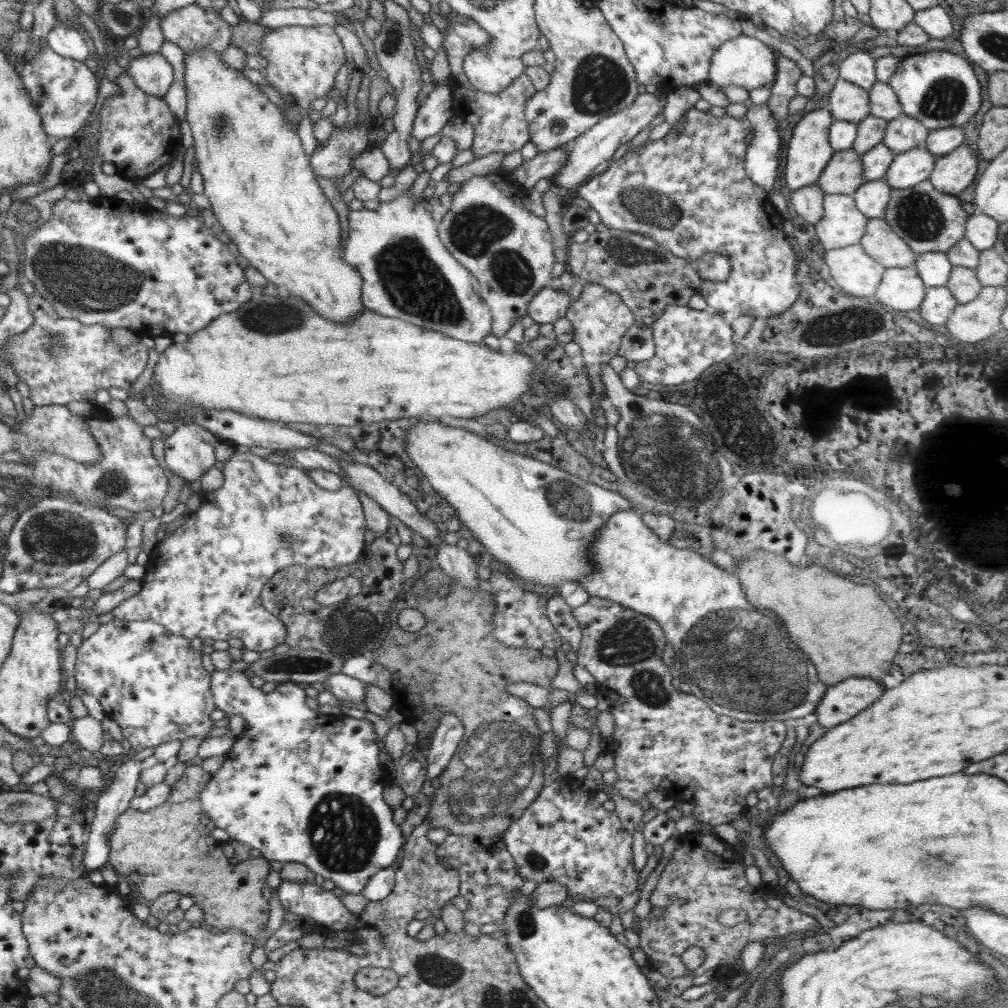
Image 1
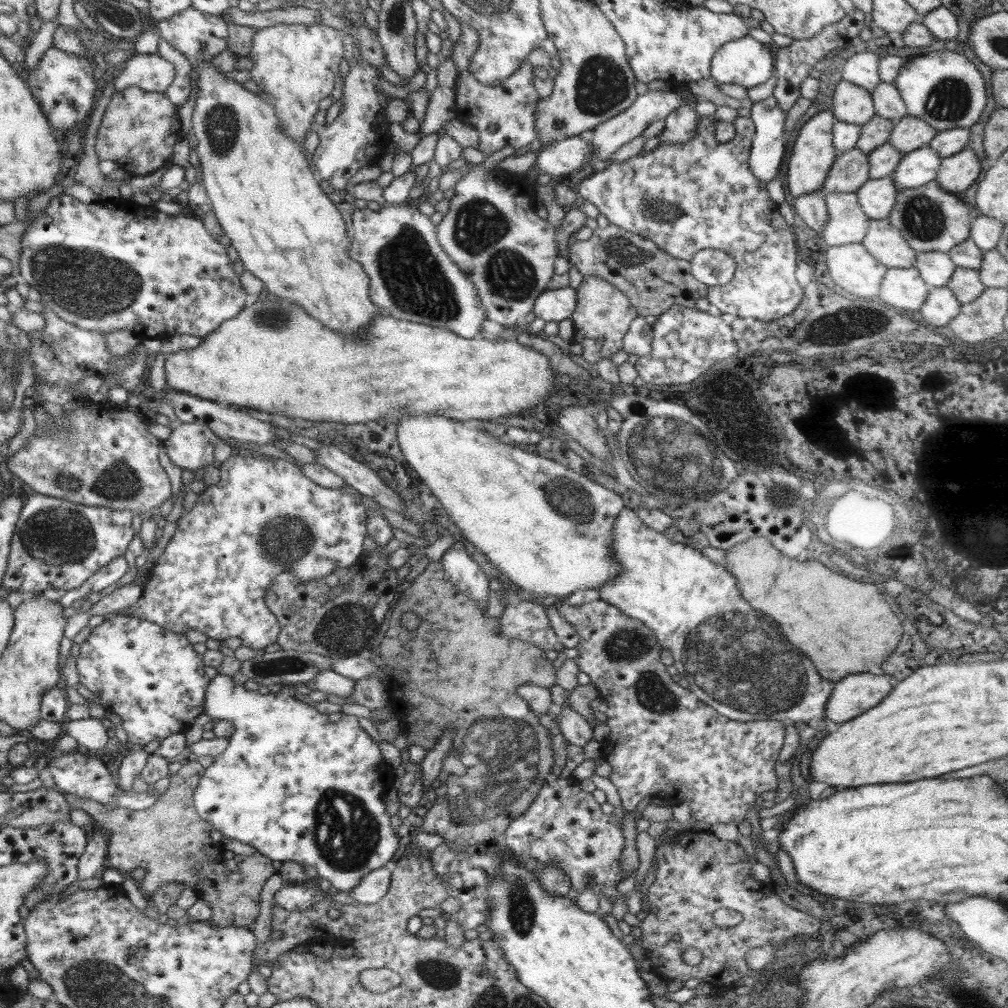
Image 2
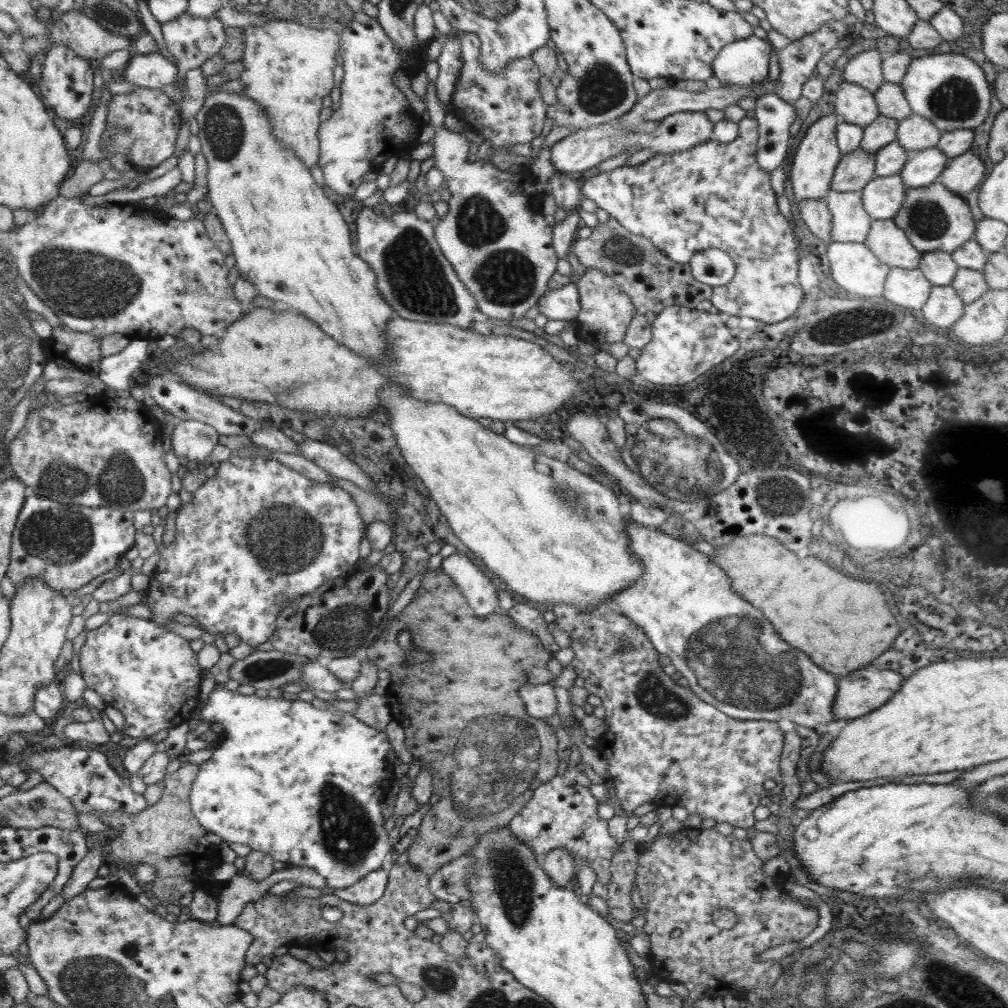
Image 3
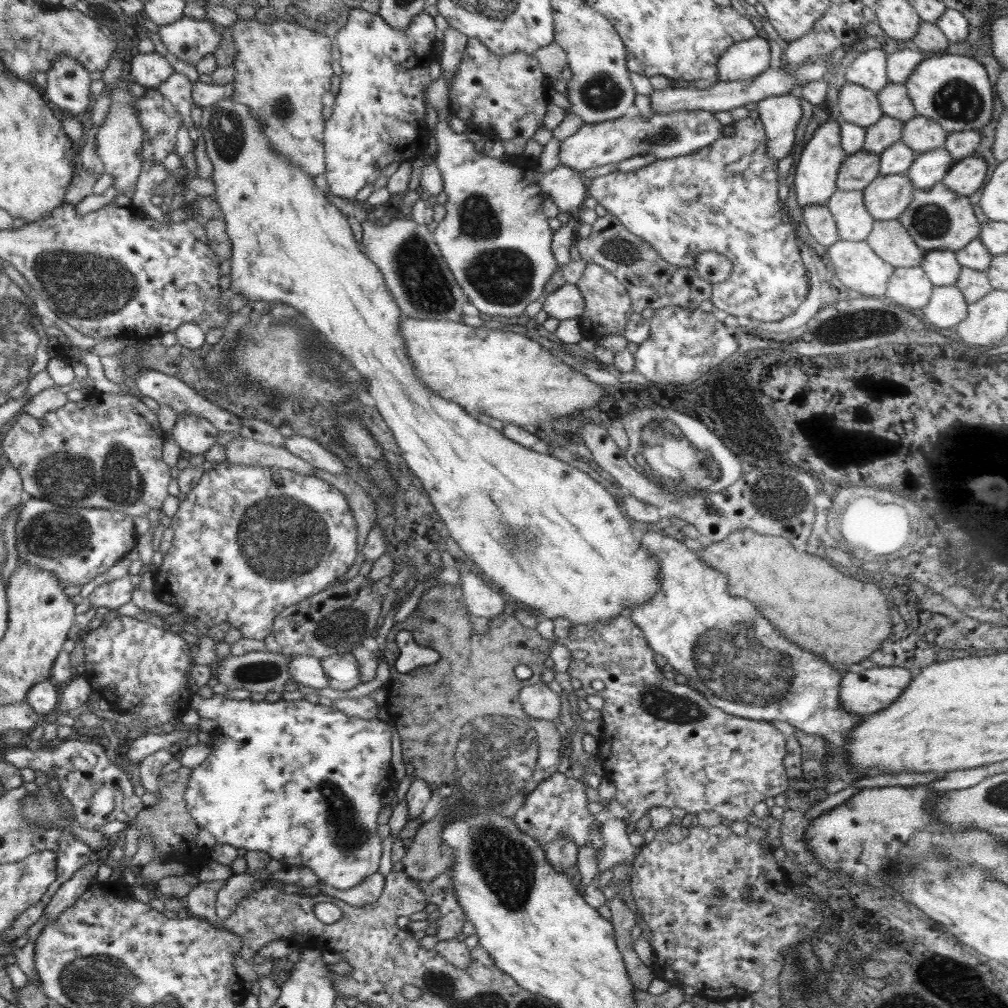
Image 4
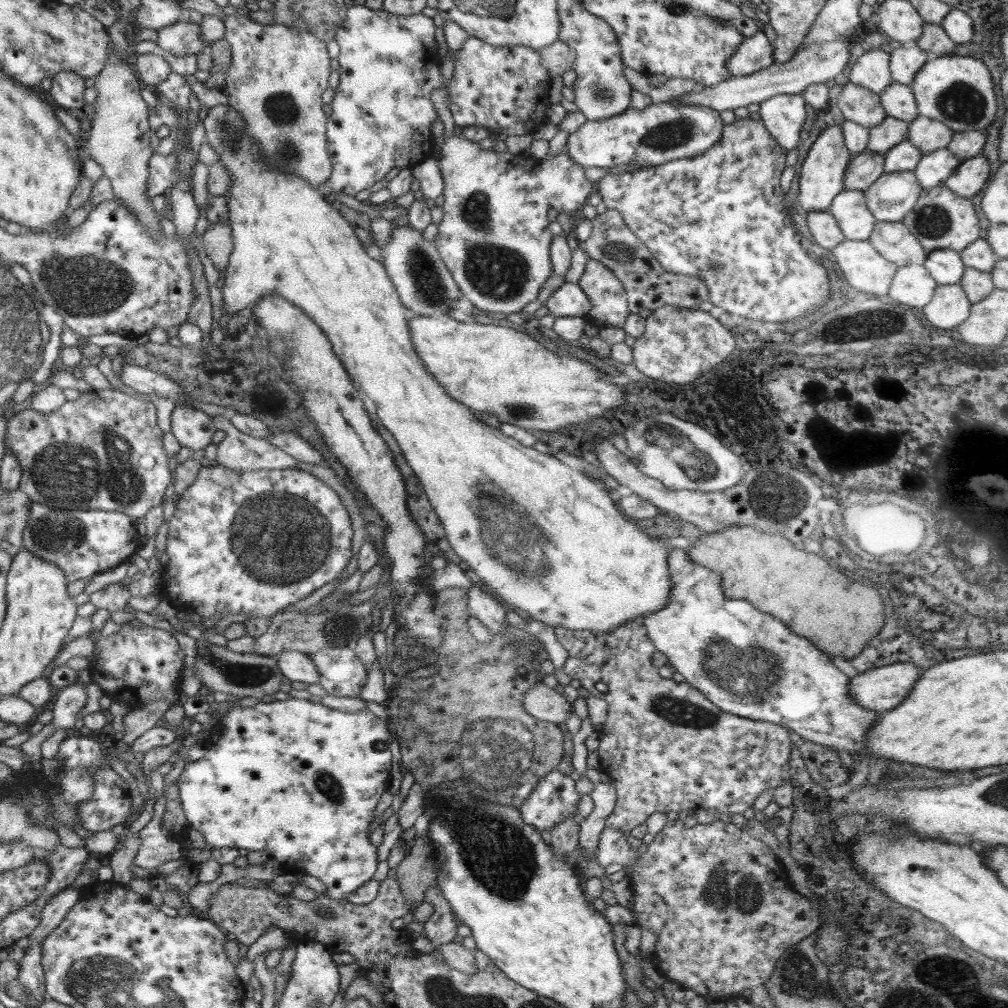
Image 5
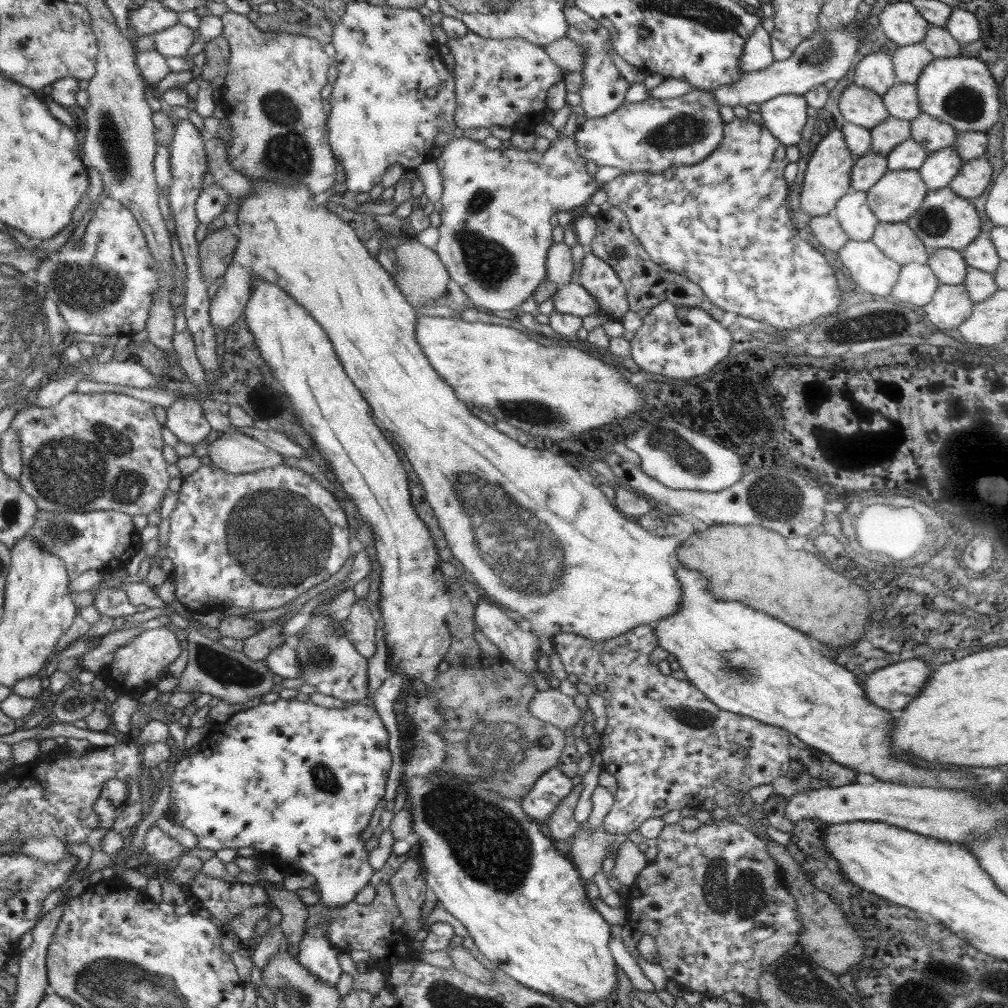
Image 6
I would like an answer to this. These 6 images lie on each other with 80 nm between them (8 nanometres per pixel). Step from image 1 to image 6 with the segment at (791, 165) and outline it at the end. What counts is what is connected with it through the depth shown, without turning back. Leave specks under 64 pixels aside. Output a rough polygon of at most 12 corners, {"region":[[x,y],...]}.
{"region":[[840,129],[810,157],[795,209],[832,214],[852,192],[855,158]]}

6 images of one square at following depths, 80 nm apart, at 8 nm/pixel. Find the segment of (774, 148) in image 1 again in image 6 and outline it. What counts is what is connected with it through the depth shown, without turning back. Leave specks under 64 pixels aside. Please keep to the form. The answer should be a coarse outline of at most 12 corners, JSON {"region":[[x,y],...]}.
{"region":[[803,95],[759,104],[763,125],[786,147],[801,140]]}

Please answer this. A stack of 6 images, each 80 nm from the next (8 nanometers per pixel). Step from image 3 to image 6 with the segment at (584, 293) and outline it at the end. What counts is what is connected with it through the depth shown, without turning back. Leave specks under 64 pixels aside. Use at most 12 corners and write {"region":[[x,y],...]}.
{"region":[[587,248],[579,283],[598,312],[622,321],[629,312],[623,282]]}

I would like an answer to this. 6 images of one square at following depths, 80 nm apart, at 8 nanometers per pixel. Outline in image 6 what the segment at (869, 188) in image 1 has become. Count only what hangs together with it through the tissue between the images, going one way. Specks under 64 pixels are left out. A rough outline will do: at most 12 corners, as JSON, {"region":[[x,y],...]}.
{"region":[[918,170],[888,171],[866,192],[879,222],[906,222],[929,189]]}

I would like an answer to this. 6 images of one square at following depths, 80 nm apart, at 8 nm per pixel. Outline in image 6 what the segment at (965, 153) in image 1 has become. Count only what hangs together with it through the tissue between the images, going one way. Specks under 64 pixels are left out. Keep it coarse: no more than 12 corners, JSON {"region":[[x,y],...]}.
{"region":[[986,156],[965,161],[949,188],[972,200],[992,182]]}

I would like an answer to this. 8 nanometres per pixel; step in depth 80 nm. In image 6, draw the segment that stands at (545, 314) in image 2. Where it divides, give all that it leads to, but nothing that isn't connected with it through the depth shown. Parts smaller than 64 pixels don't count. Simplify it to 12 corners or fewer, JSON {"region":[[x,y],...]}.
{"region":[[579,282],[557,287],[558,313],[583,318],[597,300]]}

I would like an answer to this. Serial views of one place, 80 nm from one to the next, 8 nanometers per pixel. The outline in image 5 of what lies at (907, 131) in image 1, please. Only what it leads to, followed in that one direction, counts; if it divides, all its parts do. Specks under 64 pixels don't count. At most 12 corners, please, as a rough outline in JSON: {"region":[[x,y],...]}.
{"region":[[918,115],[907,139],[922,153],[947,148],[953,130]]}

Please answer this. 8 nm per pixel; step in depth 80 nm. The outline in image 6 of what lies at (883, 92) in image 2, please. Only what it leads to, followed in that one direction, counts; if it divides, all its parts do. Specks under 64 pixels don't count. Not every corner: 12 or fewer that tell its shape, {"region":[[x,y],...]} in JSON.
{"region":[[897,82],[881,97],[889,116],[921,113],[915,84]]}

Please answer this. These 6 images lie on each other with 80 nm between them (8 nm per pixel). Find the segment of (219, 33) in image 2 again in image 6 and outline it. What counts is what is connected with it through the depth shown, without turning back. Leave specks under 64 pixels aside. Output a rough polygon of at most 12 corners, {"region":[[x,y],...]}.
{"region":[[178,22],[152,33],[162,56],[190,53],[197,29]]}

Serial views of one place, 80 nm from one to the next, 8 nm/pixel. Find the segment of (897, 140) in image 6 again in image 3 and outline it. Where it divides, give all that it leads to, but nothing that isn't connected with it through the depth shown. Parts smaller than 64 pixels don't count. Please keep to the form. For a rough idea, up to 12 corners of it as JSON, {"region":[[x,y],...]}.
{"region":[[878,115],[859,148],[875,154],[896,141],[896,119]]}

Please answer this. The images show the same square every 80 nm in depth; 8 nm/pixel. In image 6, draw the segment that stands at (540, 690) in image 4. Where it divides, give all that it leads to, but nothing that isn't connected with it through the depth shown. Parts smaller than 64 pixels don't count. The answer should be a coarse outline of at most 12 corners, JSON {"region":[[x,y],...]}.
{"region":[[558,689],[537,691],[532,716],[572,730],[584,716]]}

